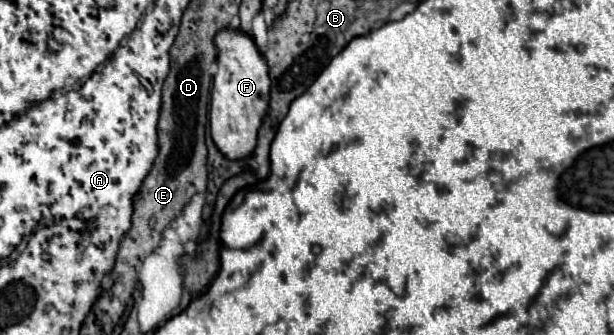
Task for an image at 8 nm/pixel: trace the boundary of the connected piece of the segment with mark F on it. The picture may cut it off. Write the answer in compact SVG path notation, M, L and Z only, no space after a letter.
M239 30L219 32L215 36L215 44L219 50L219 70L213 78L211 90L211 138L227 160L243 160L253 156L257 146L257 130L261 128L267 114L271 88L269 70L255 42L245 34L239 34Z

